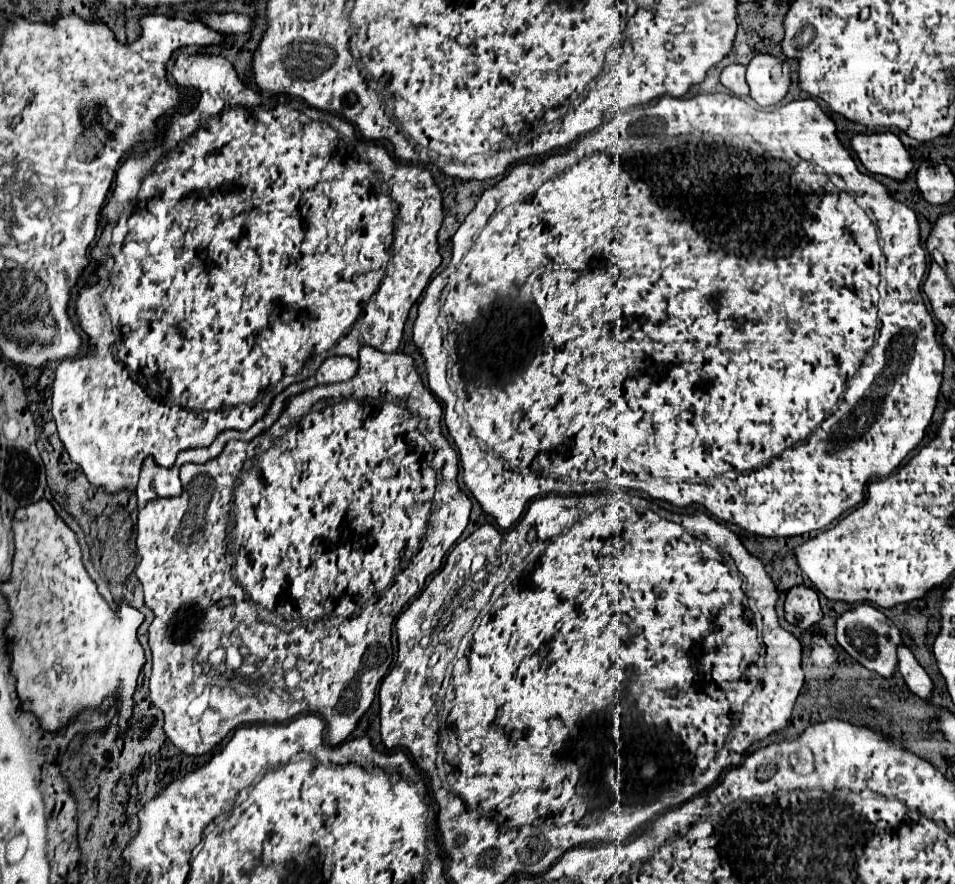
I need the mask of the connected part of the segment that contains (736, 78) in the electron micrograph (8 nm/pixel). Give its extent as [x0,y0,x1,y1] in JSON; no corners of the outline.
[720,64,748,96]

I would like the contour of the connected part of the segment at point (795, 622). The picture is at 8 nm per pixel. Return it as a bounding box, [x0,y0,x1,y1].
[784,586,822,630]

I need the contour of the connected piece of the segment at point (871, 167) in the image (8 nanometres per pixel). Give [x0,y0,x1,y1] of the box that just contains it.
[852,132,914,182]

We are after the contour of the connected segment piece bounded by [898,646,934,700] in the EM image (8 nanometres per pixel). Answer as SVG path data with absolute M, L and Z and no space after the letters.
M906 646L898 648L898 670L904 678L904 682L908 684L908 688L922 700L930 700L932 692L934 692L934 684L930 680L930 676L926 674L926 670L916 662L916 658L912 656L912 652Z

